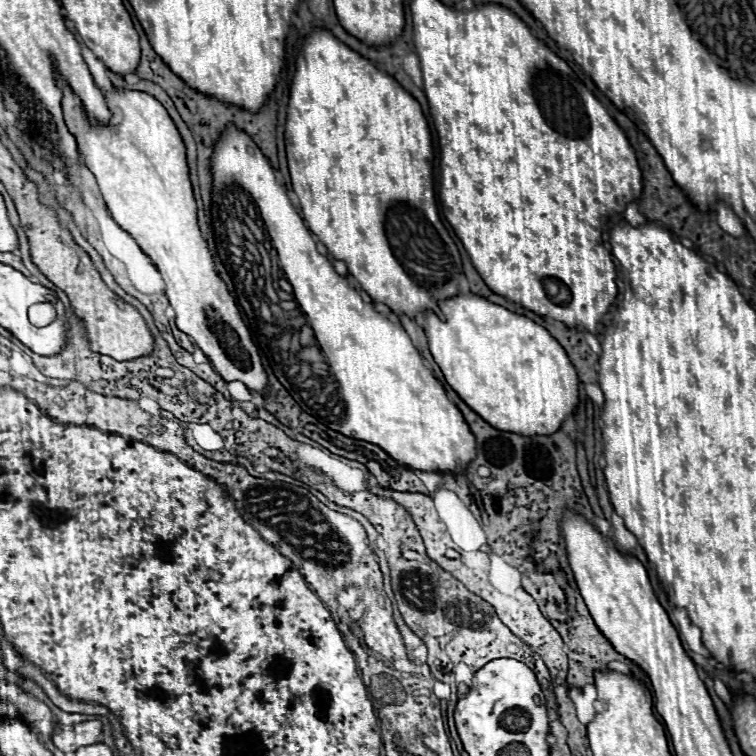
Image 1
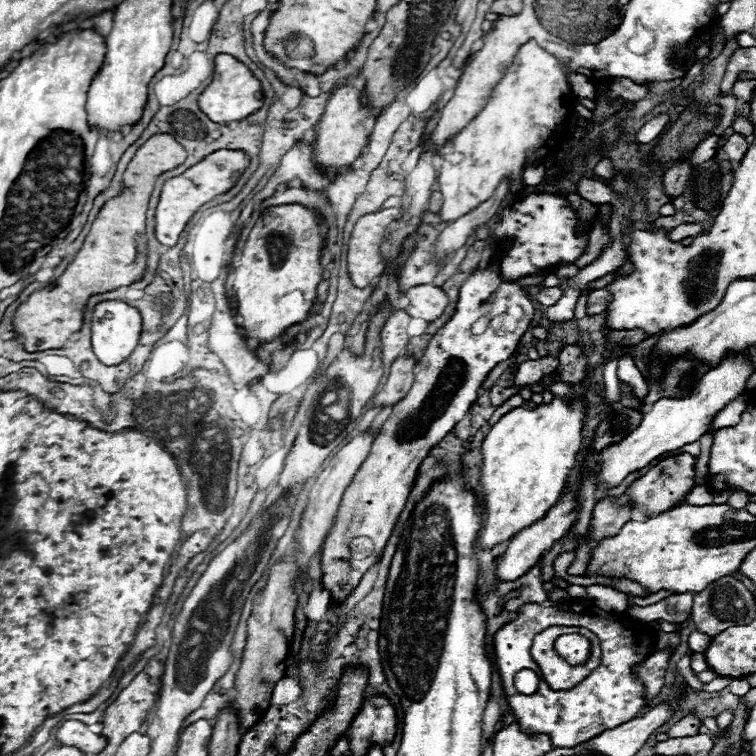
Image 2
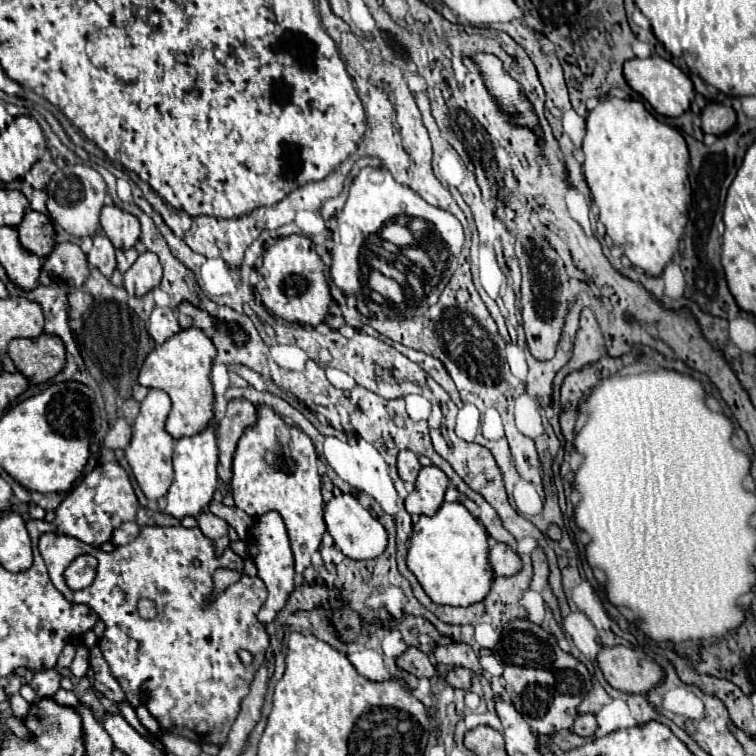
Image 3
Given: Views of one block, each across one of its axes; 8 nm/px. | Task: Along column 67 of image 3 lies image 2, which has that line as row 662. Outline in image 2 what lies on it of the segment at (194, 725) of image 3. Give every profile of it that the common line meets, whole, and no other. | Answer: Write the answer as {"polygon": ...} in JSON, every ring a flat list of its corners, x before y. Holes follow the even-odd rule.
{"polygon":[[546,628,534,636,530,654,534,662,540,666,544,680,554,690,568,690,568,688,574,688,580,680,584,680,600,664,600,642,590,630,584,630,584,628],[574,632,590,640,590,658,580,666,566,664,566,660,562,660,554,650,554,642,558,636,574,634]]}

